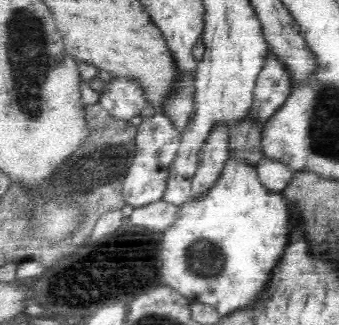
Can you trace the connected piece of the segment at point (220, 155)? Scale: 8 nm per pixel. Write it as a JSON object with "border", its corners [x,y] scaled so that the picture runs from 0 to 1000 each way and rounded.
{"border":[[[643,388],[614,418],[608,443],[590,462],[584,517],[572,548],[563,554],[563,582],[549,618],[572,622],[584,609],[602,609],[625,578],[631,560],[655,542],[655,523],[667,511],[673,480],[676,403]]]}

